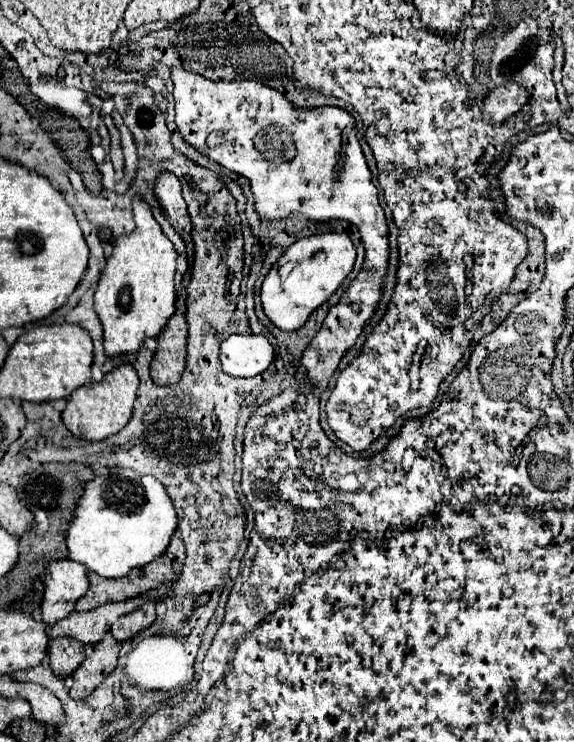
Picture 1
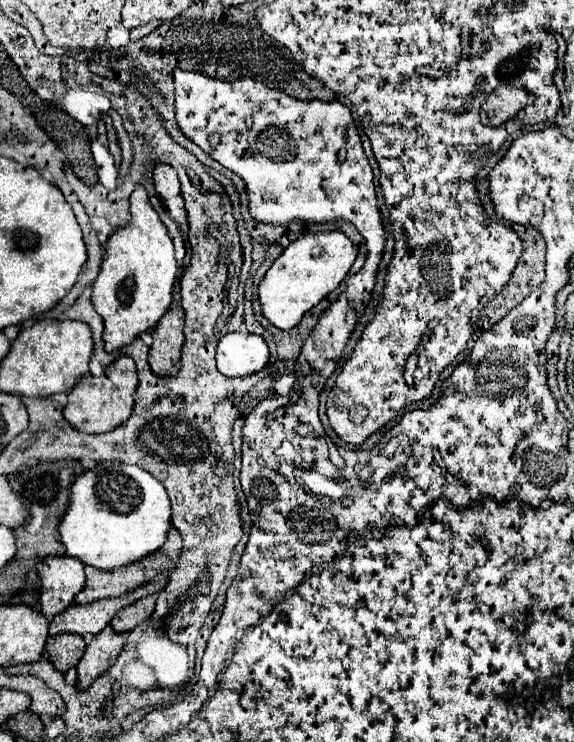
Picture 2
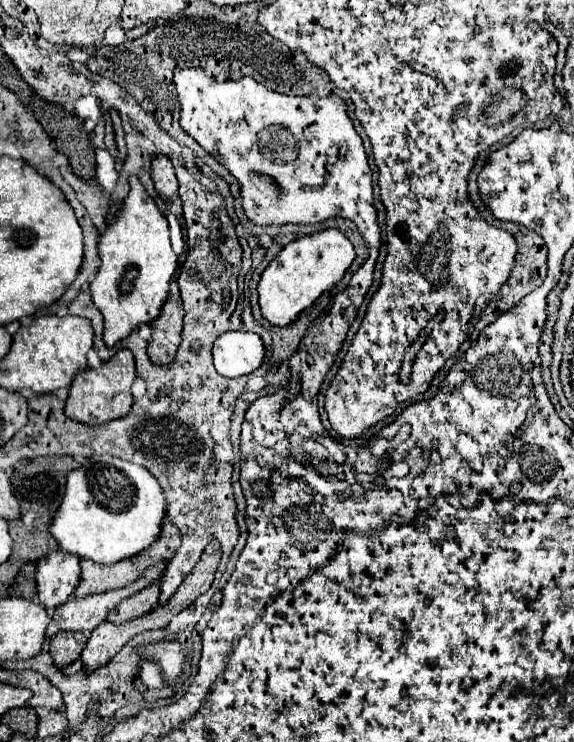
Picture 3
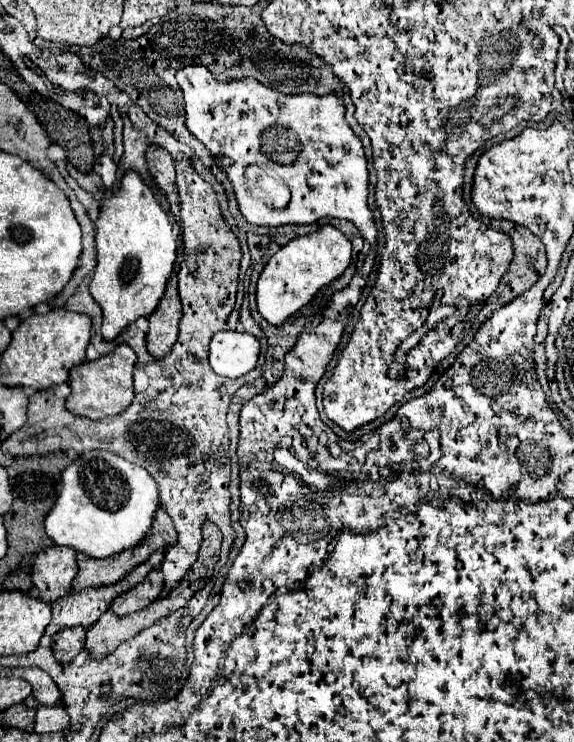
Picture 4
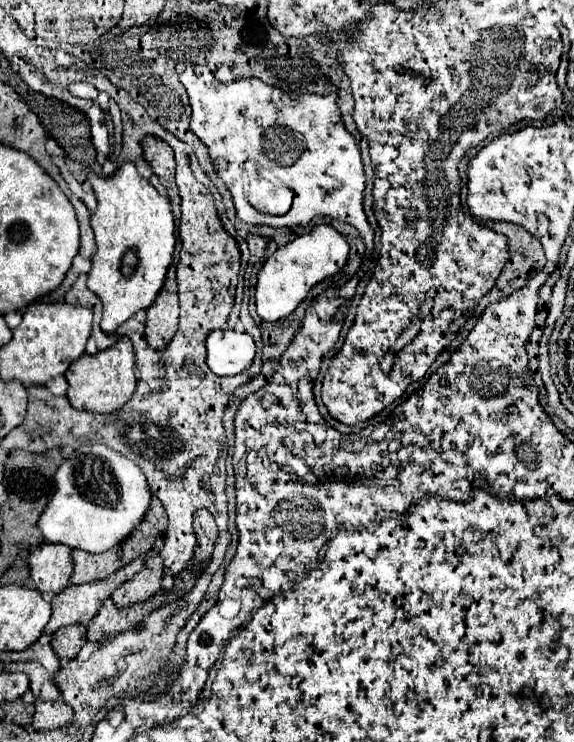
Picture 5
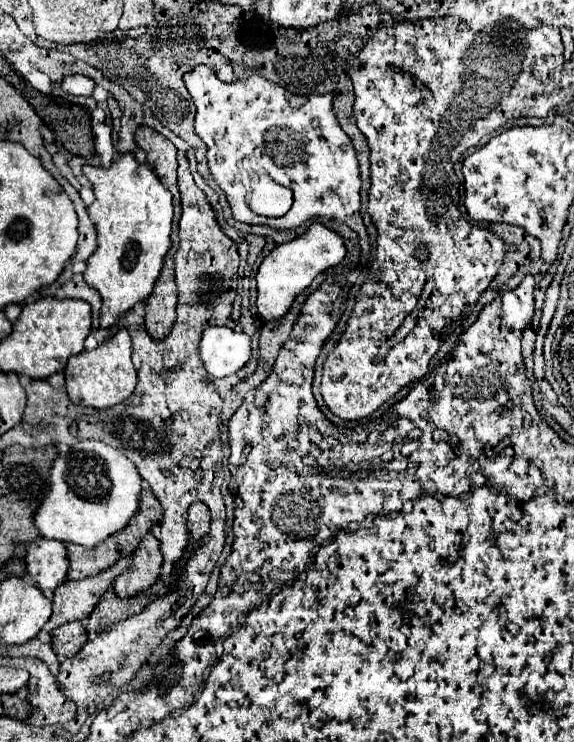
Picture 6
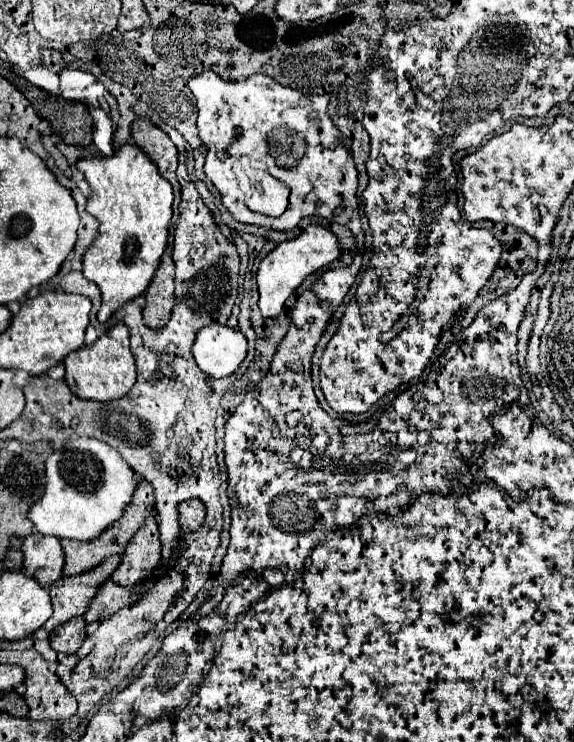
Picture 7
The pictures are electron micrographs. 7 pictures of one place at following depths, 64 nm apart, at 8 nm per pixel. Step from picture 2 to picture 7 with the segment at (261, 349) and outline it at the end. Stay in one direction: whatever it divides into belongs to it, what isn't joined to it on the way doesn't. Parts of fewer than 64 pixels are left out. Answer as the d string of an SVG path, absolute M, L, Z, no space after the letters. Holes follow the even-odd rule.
M212 324L200 328L192 344L192 354L200 370L212 378L224 378L236 372L246 358L246 336L240 330Z

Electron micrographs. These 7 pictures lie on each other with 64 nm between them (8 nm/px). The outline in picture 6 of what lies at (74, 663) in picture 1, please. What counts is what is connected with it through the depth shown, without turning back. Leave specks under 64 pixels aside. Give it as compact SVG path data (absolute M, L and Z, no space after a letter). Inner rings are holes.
M74 620L52 632L52 648L58 656L74 656L86 644L86 638L88 634L82 620Z

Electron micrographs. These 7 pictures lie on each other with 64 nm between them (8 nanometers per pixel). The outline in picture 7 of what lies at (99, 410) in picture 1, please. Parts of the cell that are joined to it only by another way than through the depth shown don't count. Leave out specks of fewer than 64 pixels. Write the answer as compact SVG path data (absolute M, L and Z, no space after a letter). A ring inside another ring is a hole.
M118 322L108 332L104 332L94 344L80 346L76 352L70 352L64 360L66 364L66 382L70 390L80 398L92 400L116 400L122 398L134 386L136 380L136 364L130 352L128 328L124 322Z

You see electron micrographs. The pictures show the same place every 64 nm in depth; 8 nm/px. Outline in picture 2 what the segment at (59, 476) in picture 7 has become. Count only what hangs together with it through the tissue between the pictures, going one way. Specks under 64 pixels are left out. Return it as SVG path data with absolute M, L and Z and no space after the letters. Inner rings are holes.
M100 462L98 470L84 470L72 480L70 502L58 524L60 540L66 546L68 556L80 558L84 564L90 564L100 570L114 570L124 564L132 564L154 550L158 550L170 528L170 500L164 486L148 472L138 466L124 462Z

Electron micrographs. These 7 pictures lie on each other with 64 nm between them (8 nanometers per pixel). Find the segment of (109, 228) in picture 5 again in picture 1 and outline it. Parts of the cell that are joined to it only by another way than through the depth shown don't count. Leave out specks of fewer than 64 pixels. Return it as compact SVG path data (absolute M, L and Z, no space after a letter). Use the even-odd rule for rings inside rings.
M138 196L132 206L136 230L112 242L112 256L106 260L94 294L94 310L104 326L106 356L136 352L144 338L158 336L166 320L174 314L176 250L154 220L148 202Z

